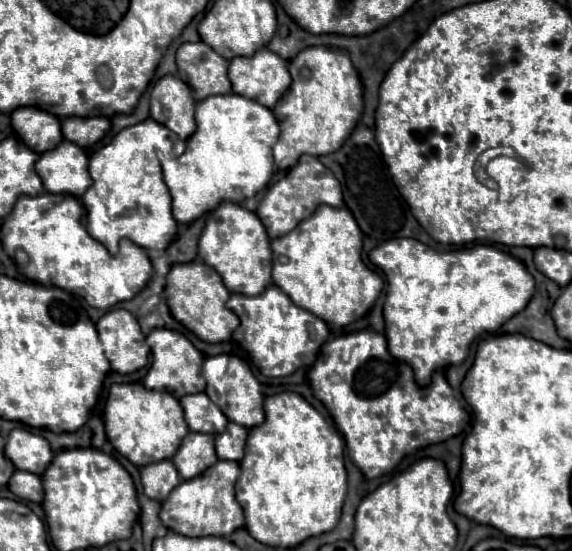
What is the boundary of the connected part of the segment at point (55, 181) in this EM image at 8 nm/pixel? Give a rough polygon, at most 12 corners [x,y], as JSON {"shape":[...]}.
{"shape":[[72,141],[42,153],[36,169],[48,193],[82,197],[88,157]]}

